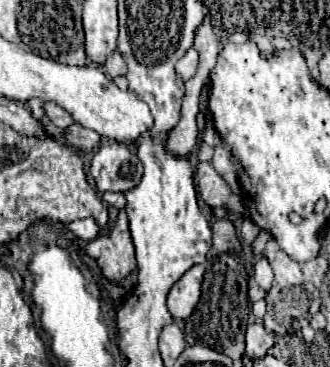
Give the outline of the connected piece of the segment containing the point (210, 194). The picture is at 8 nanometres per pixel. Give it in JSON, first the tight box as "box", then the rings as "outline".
{"box":[196,162,246,216],"outline":[[[198,162],[196,164],[196,174],[198,174],[198,186],[200,186],[200,196],[206,204],[212,208],[216,206],[228,206],[232,212],[246,216],[246,208],[242,204],[242,198],[232,194],[222,176],[212,168],[210,162]]]}

